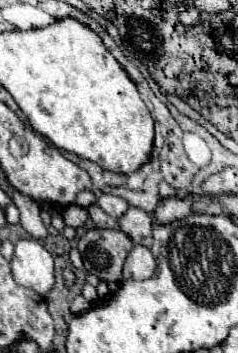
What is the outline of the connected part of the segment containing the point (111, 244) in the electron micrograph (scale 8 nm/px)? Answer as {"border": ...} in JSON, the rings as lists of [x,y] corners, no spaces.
{"border":[[[90,229],[78,241],[84,269],[106,283],[122,279],[122,265],[130,249],[132,241],[120,229]]]}

